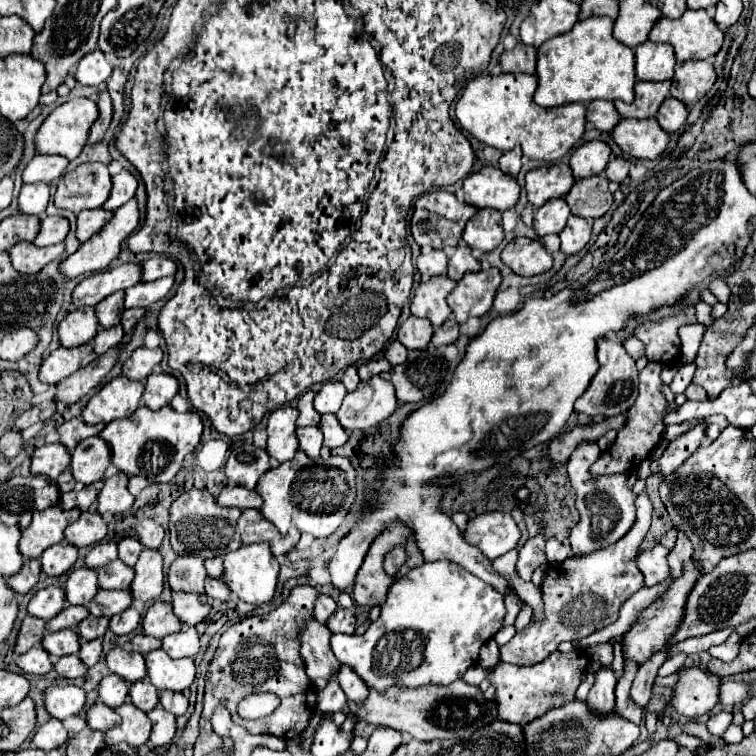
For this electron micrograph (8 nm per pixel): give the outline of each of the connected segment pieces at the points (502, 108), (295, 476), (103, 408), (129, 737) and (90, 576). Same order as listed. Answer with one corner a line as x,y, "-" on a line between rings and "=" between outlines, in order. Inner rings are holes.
498,74
478,76
468,82
458,104
456,118
464,130
476,136
482,144
494,146
502,152
522,146
524,156
538,162
556,162
574,148
584,134
586,106
582,102
564,104
556,108
538,106
532,96
536,78
530,74
=
302,450
278,468
270,468
256,484
262,498
262,516
270,520
284,536
290,528
310,532
314,538
326,538
342,524
356,498
356,470
348,458
330,456
310,460
=
116,376
88,400
86,408
82,410
82,420
86,424
108,424
114,418
128,418
140,406
142,392
142,382
134,382
126,376
=
124,702
122,706
116,708
116,712
120,714
122,722
114,728
110,728
108,732
104,732
104,742
110,744
120,744
120,742
128,742
130,746
142,746
148,736
150,736
150,720
148,716
138,710
132,702
=
80,568
80,570
72,570
70,578
64,584
64,594
66,600
70,604
80,604
80,606
88,606
88,602
92,600
92,596
98,592
98,576
94,570
90,568

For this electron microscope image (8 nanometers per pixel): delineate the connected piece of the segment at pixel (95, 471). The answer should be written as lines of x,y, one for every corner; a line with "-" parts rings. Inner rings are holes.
92,436
82,440
72,452
70,470
74,480
82,484
94,484
104,478
104,470
110,464
110,448
108,442
100,436

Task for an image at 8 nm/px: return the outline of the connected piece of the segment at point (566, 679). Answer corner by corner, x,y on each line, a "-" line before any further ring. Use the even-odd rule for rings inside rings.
582,650
576,652
554,652
546,660
534,664
534,666
512,666
506,662
496,664
488,670
488,682
496,688
496,704
498,714
502,720
512,724
528,724
528,720
534,720
540,716
540,712
546,712
552,708
552,704
564,704
564,700
572,700
572,694
576,692
582,674
588,668
588,656

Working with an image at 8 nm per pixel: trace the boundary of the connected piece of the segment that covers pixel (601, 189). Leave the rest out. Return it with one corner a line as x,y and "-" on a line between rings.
592,176
576,180
564,200
574,216
600,218
612,206
612,192
608,190
608,180
604,176

